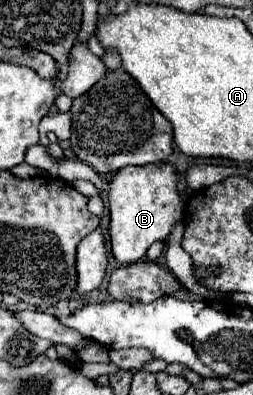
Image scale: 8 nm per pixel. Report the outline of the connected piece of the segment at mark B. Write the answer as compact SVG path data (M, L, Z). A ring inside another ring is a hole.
M171 165L123 167L109 181L109 237L113 257L121 265L137 263L155 241L165 241L181 217L183 201L177 193L177 175Z

